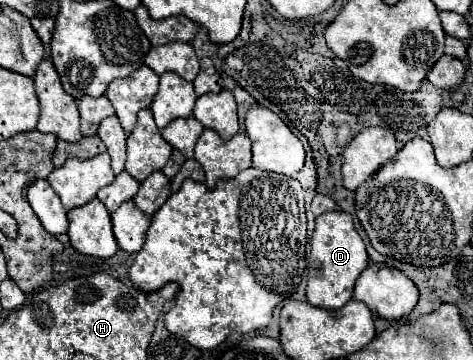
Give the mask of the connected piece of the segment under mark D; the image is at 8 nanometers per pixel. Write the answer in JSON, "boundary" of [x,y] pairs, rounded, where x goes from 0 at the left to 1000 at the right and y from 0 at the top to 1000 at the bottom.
{"boundary":[[[704,586],[666,608],[666,642],[658,658],[653,736],[649,736],[649,836],[683,858],[717,858],[746,825],[746,792],[759,758],[776,742],[780,714],[772,675],[746,631],[746,603],[729,586]]]}

